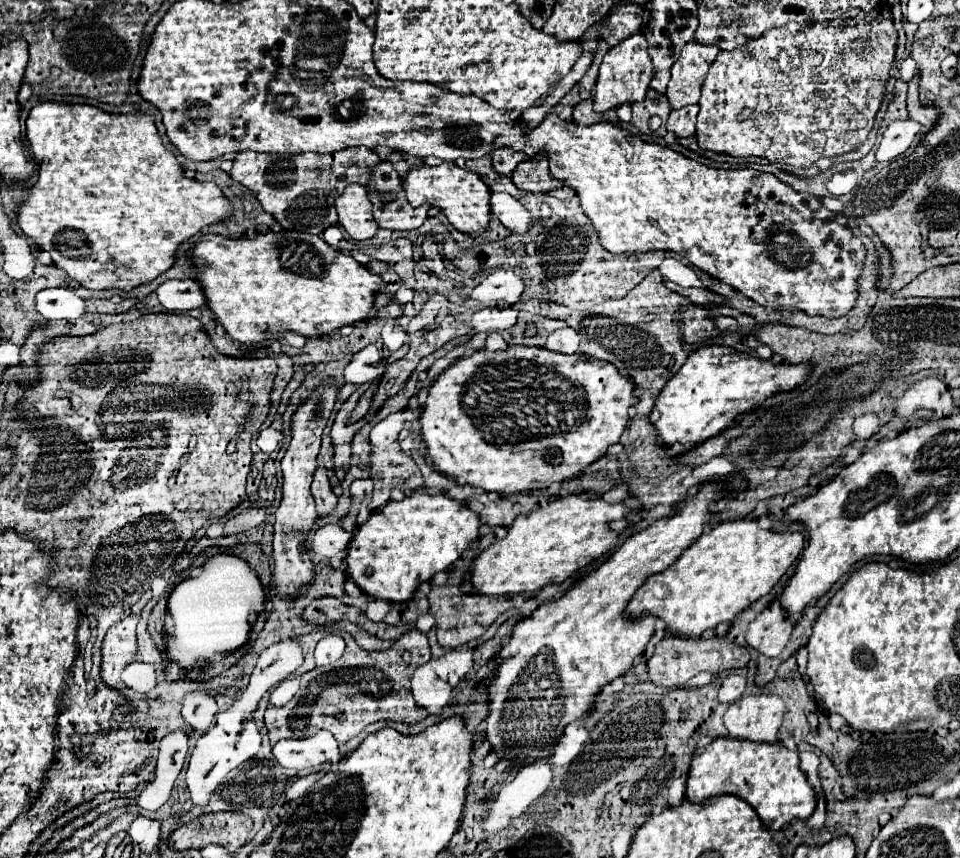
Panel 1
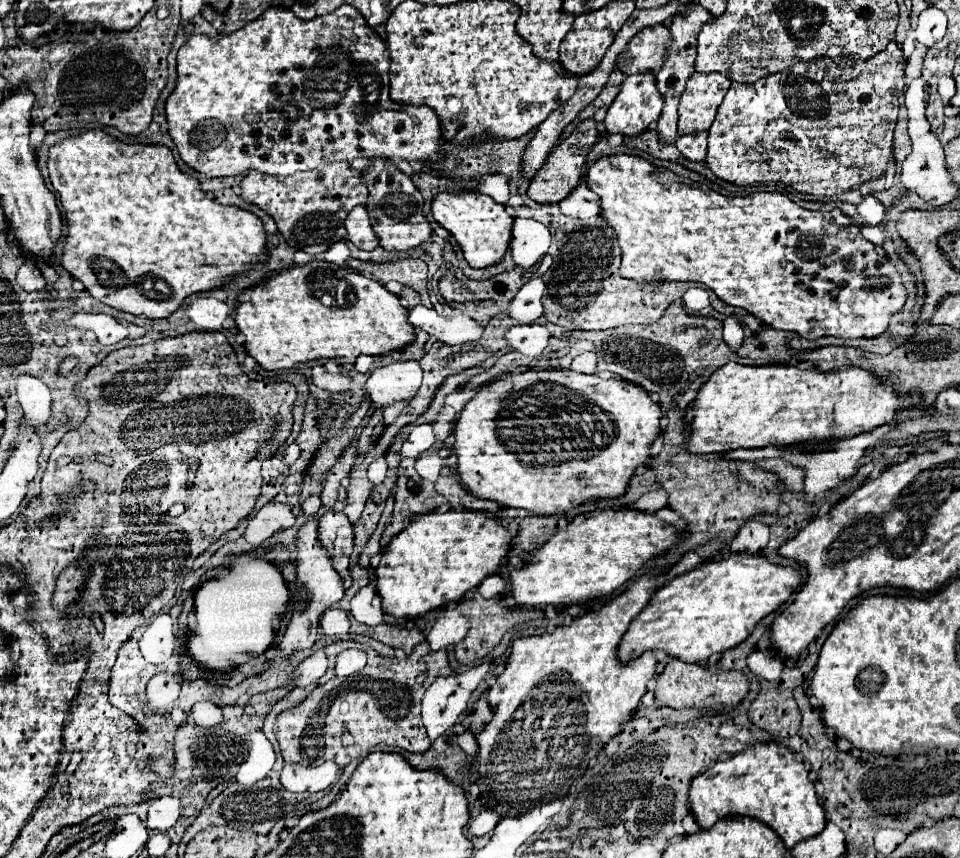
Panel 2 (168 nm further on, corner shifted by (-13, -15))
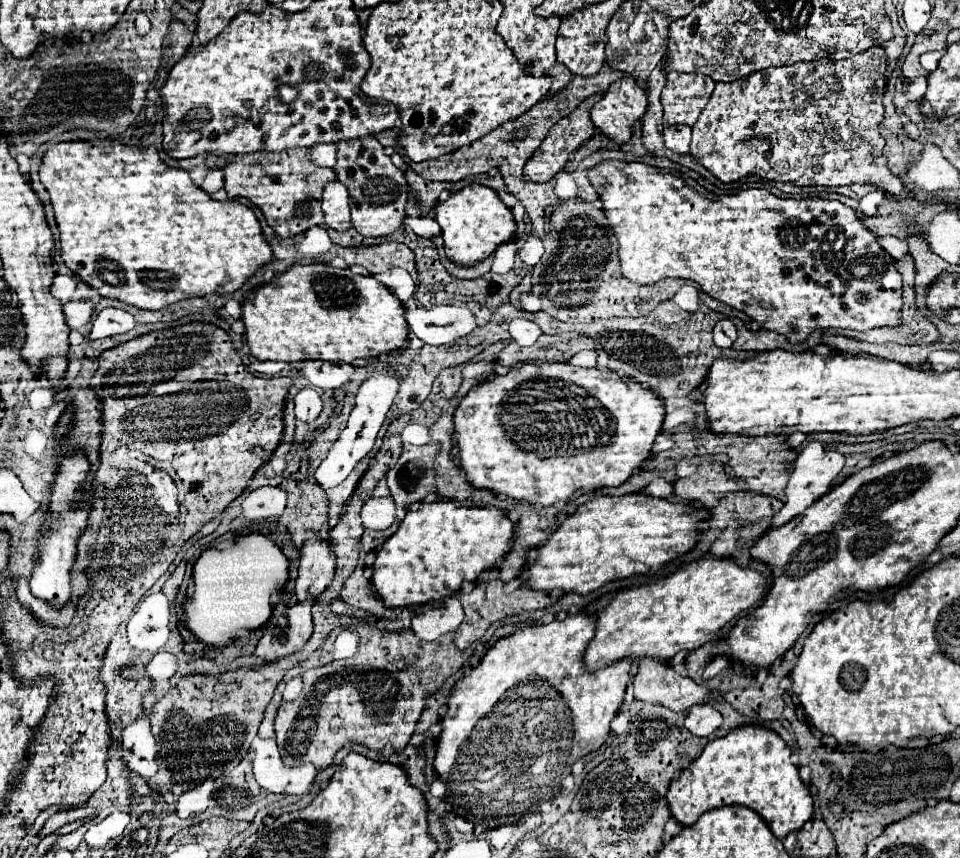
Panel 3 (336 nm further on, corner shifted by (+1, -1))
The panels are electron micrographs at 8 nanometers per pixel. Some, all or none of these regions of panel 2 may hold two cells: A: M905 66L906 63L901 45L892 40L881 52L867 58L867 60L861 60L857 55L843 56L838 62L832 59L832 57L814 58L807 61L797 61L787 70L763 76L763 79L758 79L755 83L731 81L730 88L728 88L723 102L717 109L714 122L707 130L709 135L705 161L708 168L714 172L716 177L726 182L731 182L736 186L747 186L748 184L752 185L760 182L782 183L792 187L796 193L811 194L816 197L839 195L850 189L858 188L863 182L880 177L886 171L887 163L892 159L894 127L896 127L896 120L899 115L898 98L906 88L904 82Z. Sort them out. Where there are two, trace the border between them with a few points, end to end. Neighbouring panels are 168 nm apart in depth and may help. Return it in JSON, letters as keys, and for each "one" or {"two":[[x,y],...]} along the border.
{"A":"one"}

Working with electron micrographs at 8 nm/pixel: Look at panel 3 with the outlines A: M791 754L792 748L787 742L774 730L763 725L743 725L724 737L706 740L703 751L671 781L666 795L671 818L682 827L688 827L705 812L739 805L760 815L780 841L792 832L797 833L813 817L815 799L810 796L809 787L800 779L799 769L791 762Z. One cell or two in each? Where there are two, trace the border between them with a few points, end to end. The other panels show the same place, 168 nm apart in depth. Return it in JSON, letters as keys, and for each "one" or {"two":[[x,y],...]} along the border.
{"A":"one"}

